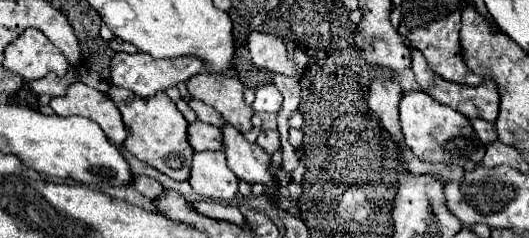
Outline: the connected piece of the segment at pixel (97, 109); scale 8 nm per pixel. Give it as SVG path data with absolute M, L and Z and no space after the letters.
M72 83L64 97L52 97L50 107L62 117L80 115L96 121L114 145L120 145L126 137L126 129L114 101L84 83Z

